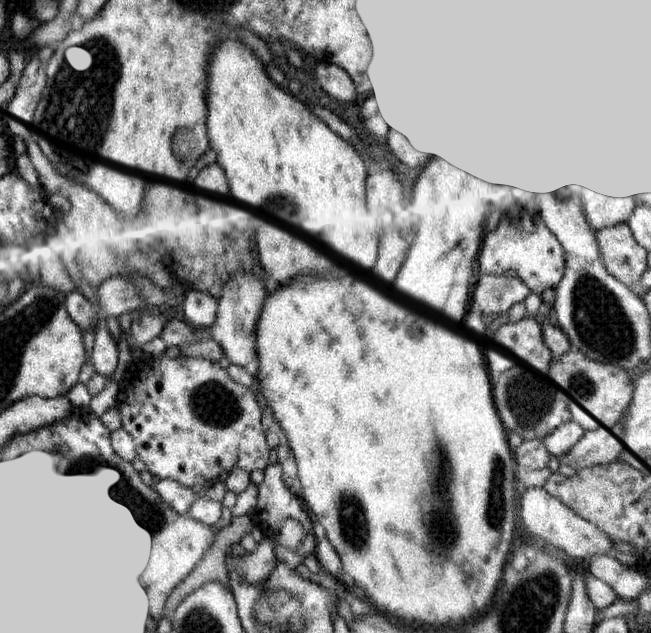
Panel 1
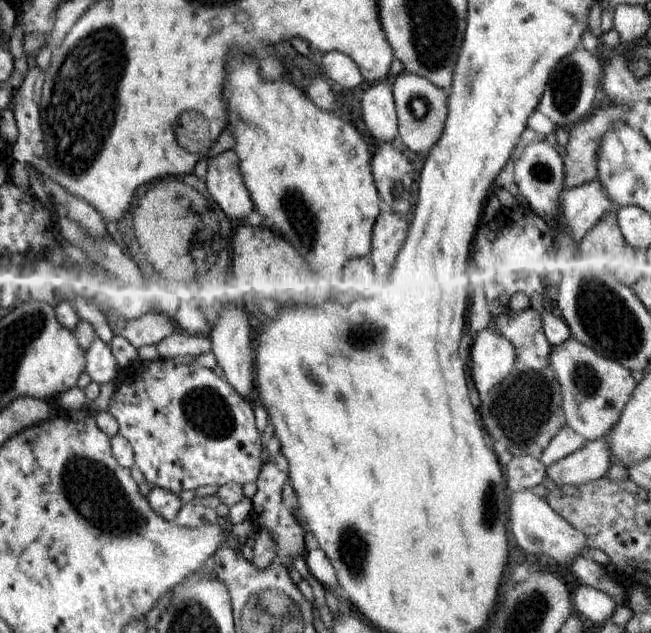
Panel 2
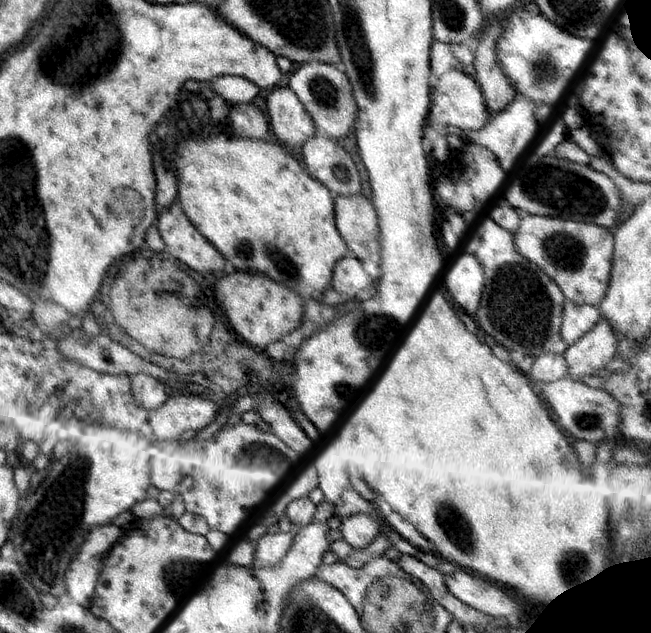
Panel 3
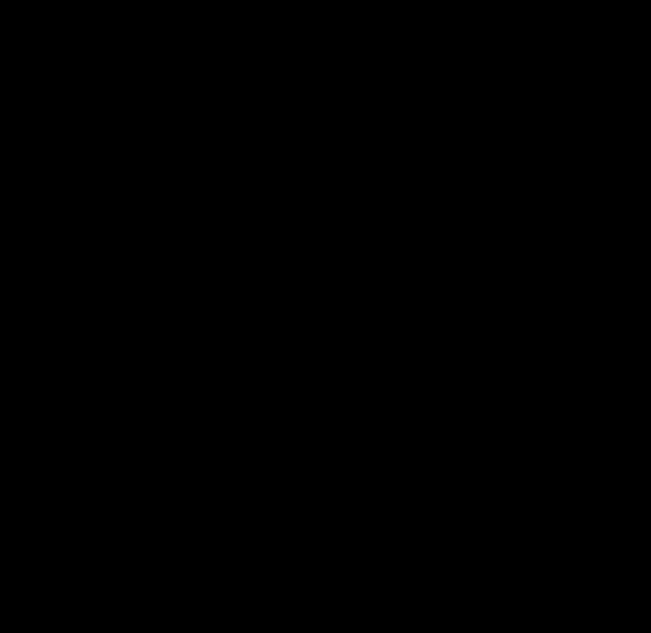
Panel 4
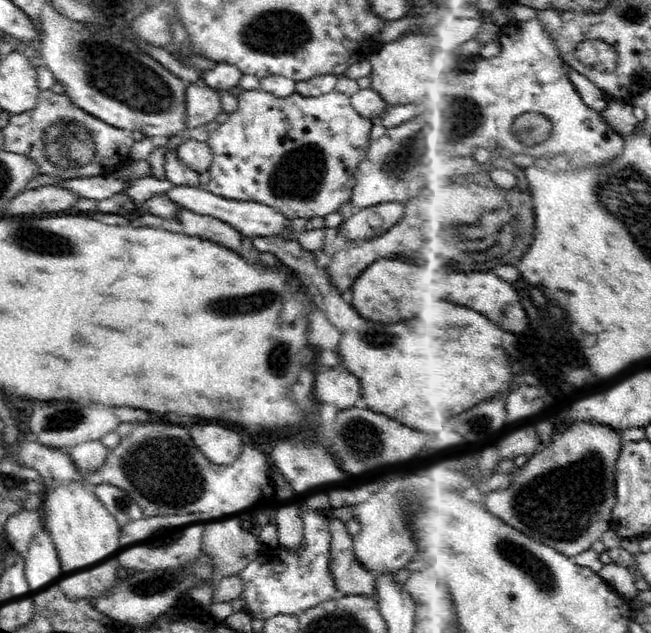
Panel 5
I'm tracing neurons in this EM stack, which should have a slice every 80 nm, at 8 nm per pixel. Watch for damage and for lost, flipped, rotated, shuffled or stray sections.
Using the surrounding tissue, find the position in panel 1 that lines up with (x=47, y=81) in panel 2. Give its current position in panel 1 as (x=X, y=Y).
(x=42, y=88)

